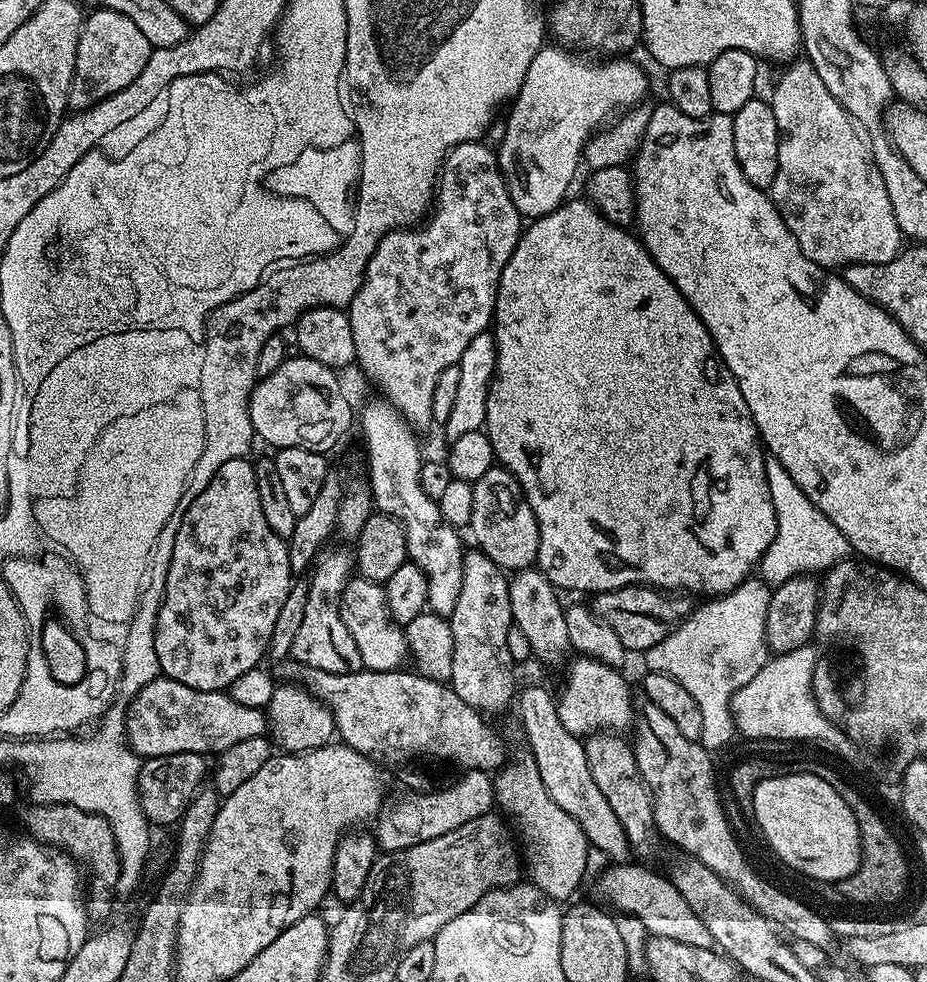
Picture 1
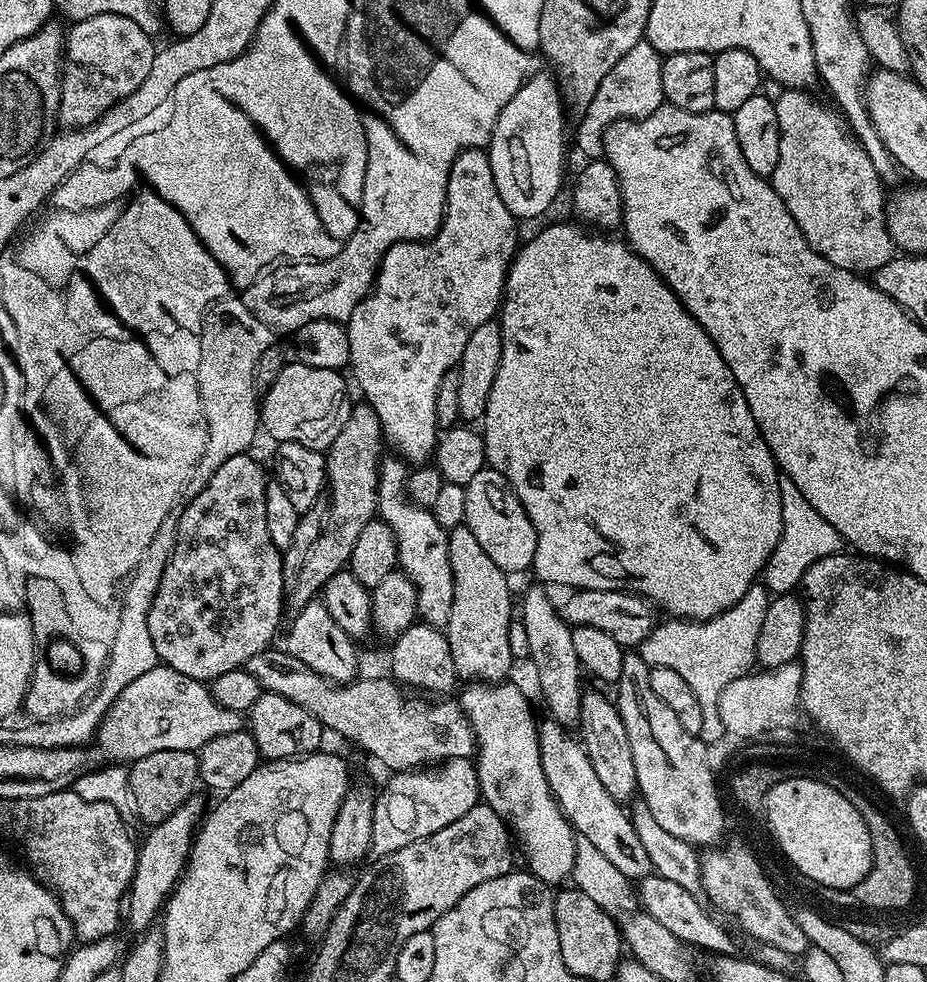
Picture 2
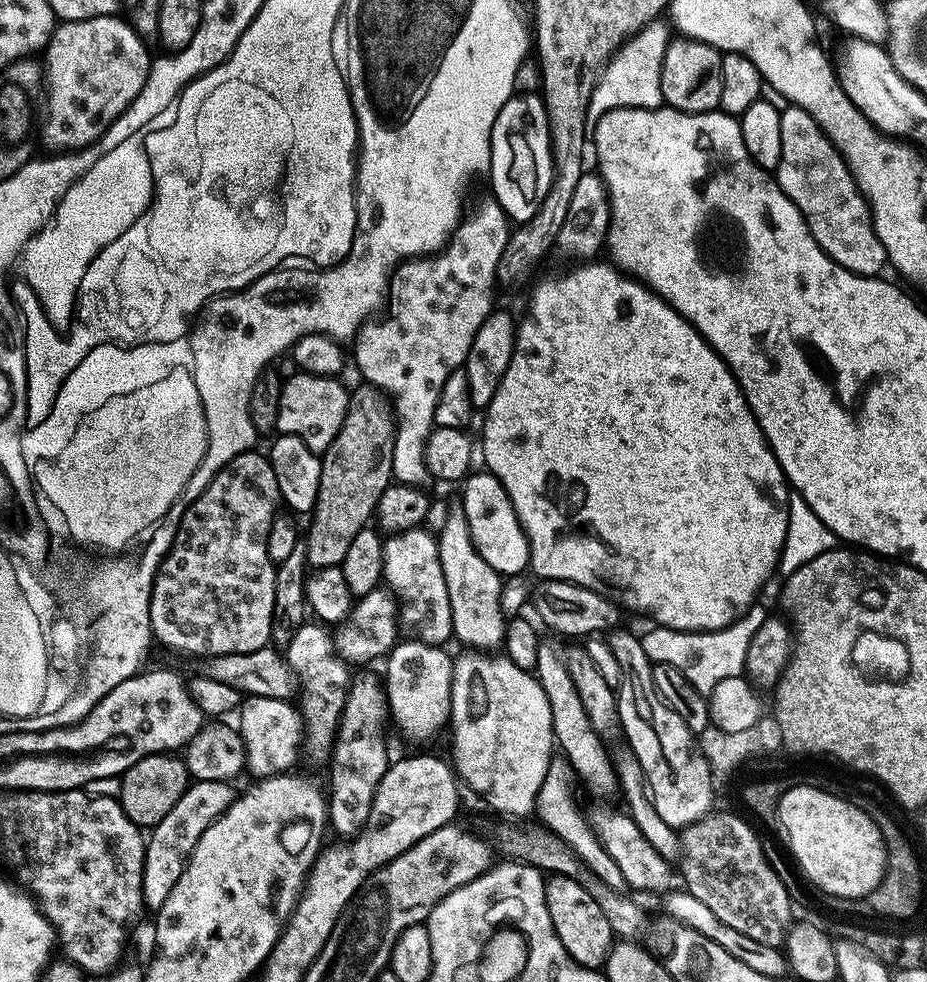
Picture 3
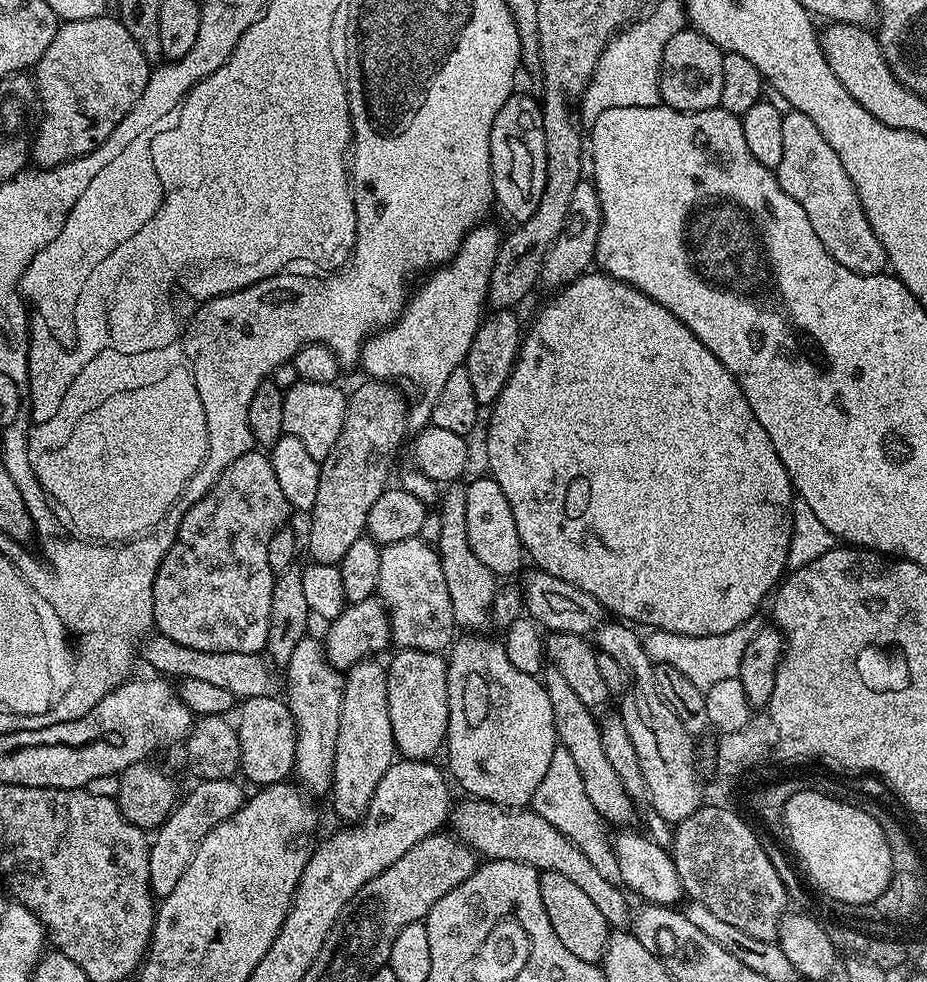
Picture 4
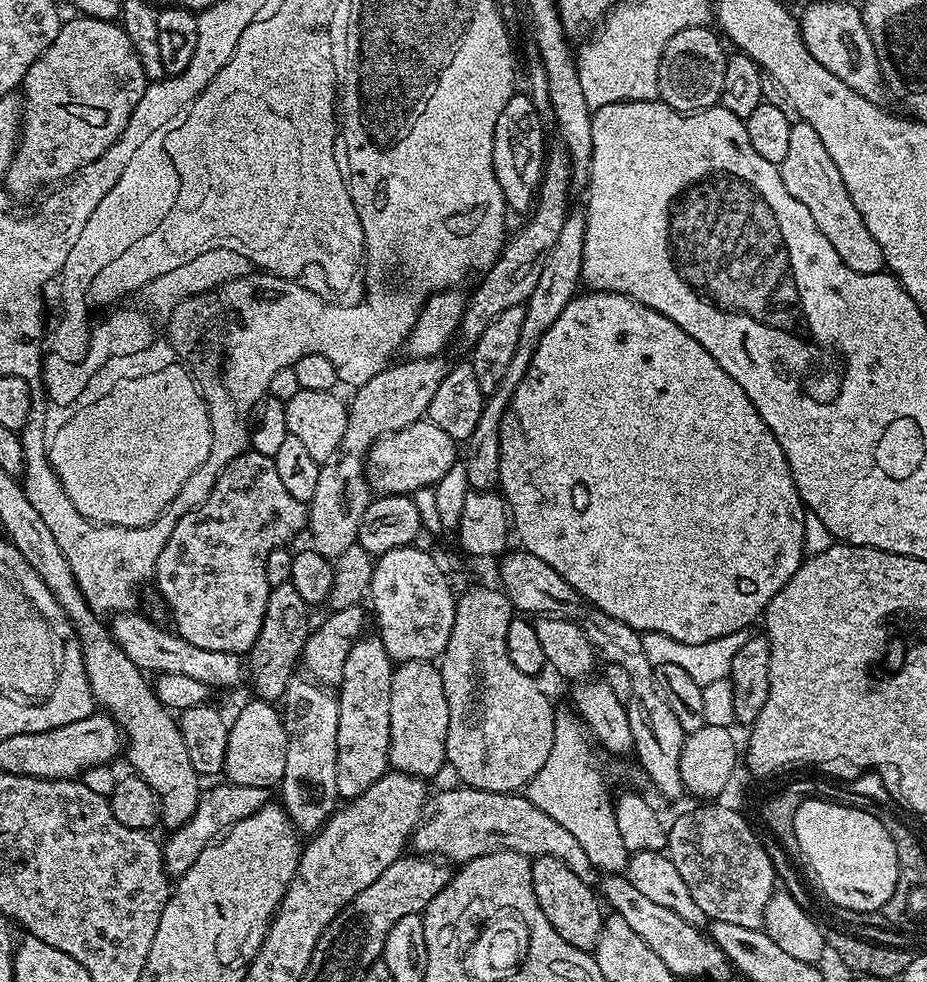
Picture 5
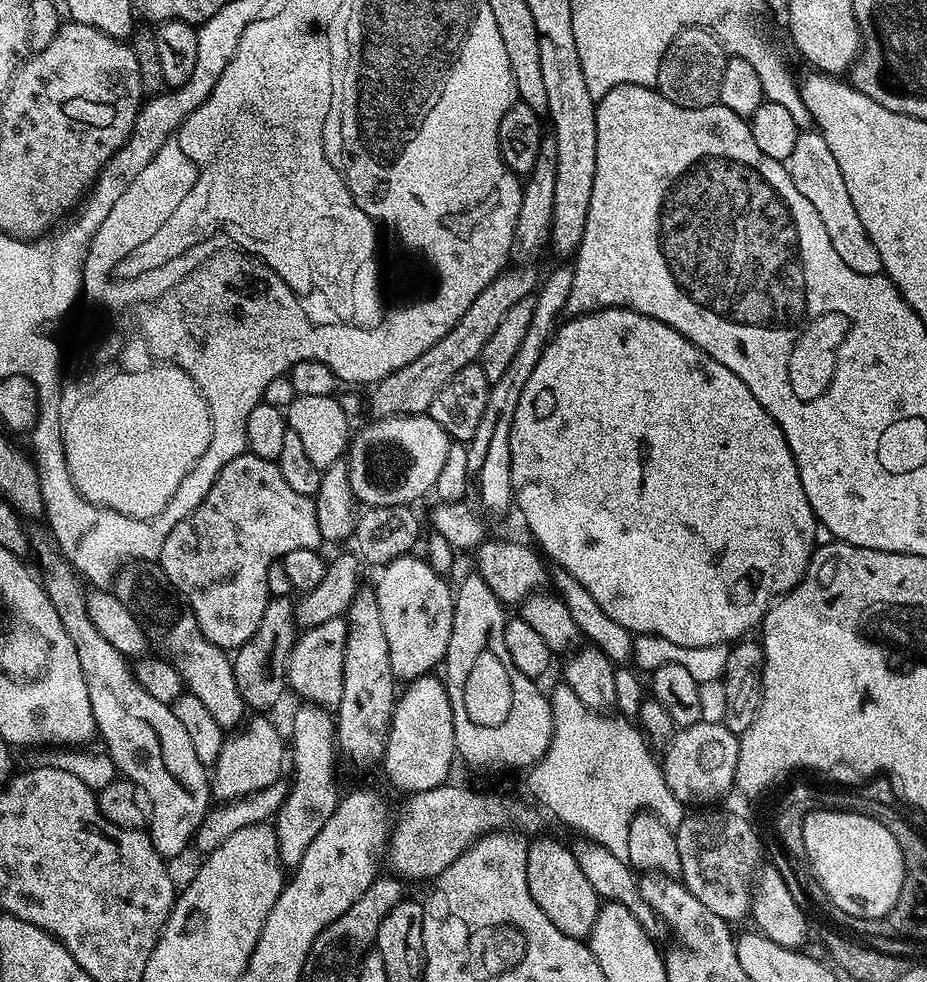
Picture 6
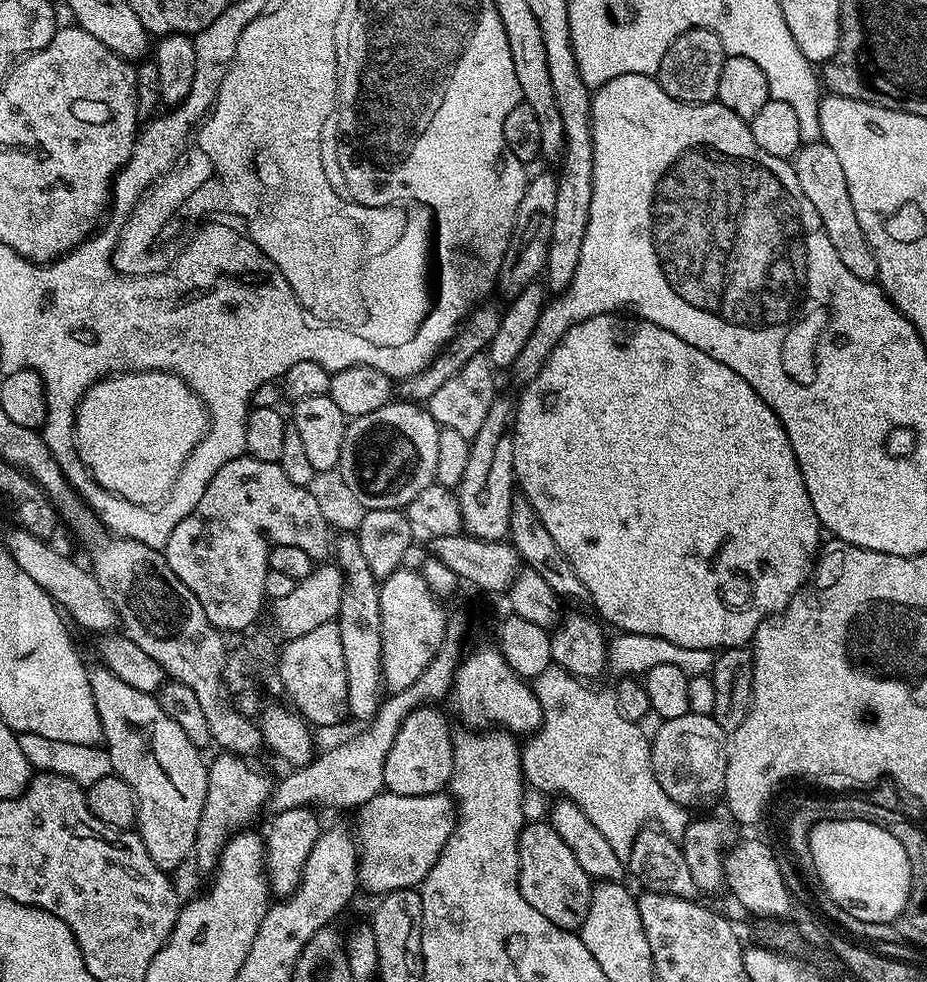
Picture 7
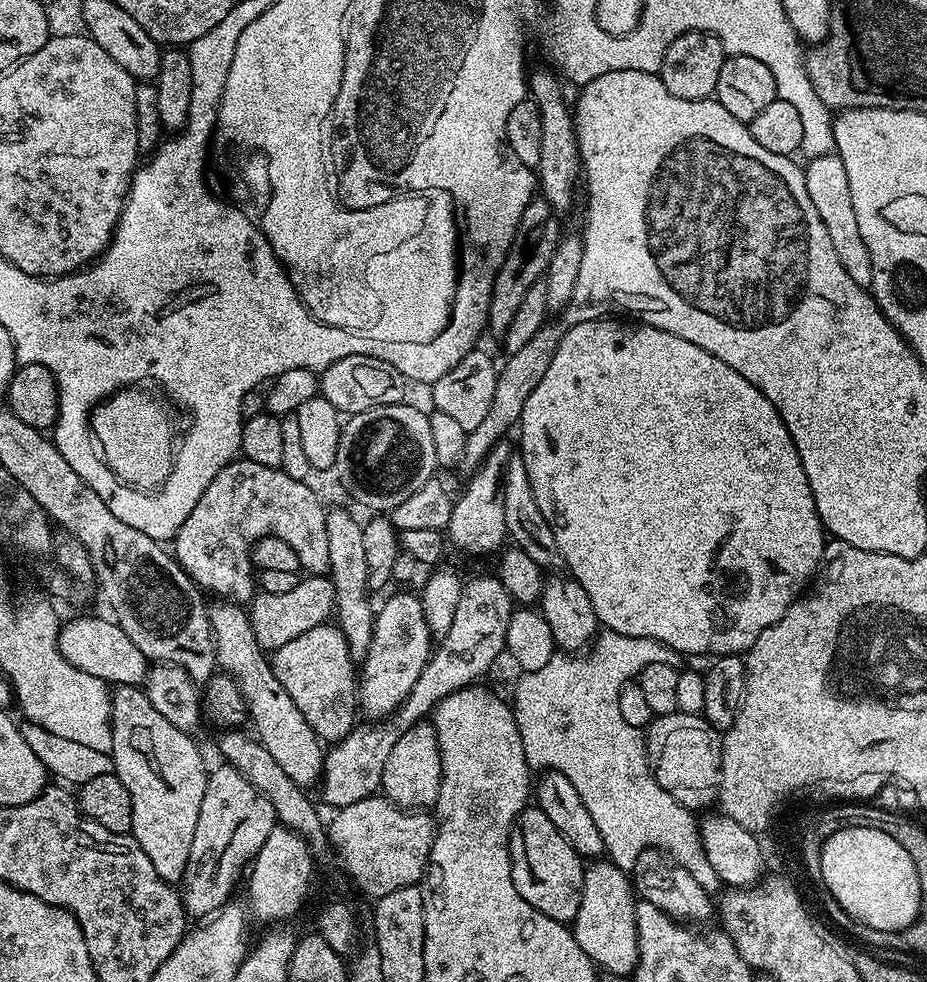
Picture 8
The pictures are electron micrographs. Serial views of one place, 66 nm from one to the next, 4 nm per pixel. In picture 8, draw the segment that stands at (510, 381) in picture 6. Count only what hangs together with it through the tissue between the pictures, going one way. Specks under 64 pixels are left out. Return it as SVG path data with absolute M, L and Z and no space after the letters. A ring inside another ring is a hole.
M507 443L494 445L488 456L471 473L464 493L455 497L450 514L450 522L446 529L447 539L460 552L468 556L488 556L499 553L508 540L506 530L506 514L502 510L502 494L504 493L504 467L508 464L510 449Z

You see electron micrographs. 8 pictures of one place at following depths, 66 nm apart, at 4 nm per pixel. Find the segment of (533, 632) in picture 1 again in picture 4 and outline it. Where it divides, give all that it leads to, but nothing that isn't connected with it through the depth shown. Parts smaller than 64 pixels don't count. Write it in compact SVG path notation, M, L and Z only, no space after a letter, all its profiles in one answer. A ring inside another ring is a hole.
M548 666L543 669L542 683L546 694L549 695L550 705L553 707L553 722L556 724L559 743L574 758L574 766L578 766L578 772L582 774L582 784L586 786L586 794L596 807L600 819L605 822L613 820L616 824L624 824L620 826L631 825L628 823L635 818L637 805L626 790L626 786L622 786L622 778L614 774L614 766L610 766L610 761L606 759L606 750L602 750L600 725L593 709L587 708L578 699L578 694L570 690L566 678L562 678L562 674L558 674L556 668Z

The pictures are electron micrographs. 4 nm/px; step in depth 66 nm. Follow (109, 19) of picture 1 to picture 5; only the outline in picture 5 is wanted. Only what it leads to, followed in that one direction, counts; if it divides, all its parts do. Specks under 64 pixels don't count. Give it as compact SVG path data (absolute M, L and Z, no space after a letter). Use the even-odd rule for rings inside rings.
M83 14L75 17L77 20L65 19L61 23L58 30L58 38L54 38L54 42L50 42L50 46L40 55L34 62L34 66L30 66L30 70L24 75L22 85L22 119L20 121L20 143L16 145L16 153L10 162L10 170L6 174L6 178L2 182L3 187L8 187L7 191L13 197L16 196L32 196L39 190L43 184L56 184L59 180L67 181L69 178L75 177L84 171L86 165L97 160L102 154L106 154L106 150L110 150L110 146L115 140L120 139L122 130L126 130L126 122L130 122L130 114L134 114L134 110L138 106L138 102L142 98L146 87L144 79L144 71L142 70L142 62L138 62L138 54L134 50L134 46L130 42L130 38L126 38L124 29L119 23L111 20L95 20L93 16Z

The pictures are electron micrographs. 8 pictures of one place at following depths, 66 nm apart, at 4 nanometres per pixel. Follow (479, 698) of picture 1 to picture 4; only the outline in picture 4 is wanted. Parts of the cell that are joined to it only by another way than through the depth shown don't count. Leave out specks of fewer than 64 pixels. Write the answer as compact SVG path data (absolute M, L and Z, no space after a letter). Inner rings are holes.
M452 482L443 489L438 513L441 516L441 534L434 545L440 553L442 575L446 578L446 590L450 590L450 602L454 606L454 618L463 628L480 628L491 621L492 603L498 589L497 577L470 550L470 538L466 534L466 487L463 483Z

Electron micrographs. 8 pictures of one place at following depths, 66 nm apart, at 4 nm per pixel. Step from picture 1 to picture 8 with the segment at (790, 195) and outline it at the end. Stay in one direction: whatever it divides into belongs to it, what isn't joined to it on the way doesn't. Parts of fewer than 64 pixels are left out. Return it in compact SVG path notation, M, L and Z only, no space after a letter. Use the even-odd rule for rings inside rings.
M835 154L814 158L807 161L803 169L806 194L810 194L810 202L814 202L814 210L818 210L818 218L822 218L826 234L830 234L830 242L838 253L838 262L842 262L842 270L846 270L846 274L855 280L871 281L870 250L866 250L866 242L862 242L862 233L858 230L858 214L854 214L854 202L850 199L850 178L846 178L846 166L842 158Z

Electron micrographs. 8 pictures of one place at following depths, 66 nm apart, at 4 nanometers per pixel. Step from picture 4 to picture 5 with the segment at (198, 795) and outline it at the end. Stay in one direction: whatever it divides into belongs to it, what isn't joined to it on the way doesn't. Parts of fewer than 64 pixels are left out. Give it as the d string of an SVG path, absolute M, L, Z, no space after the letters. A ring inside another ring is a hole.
M221 782L213 788L205 787L200 793L200 801L192 817L180 828L169 831L168 841L163 841L164 871L172 878L186 874L186 870L190 870L194 862L198 862L198 854L202 854L202 850L215 844L235 824L250 818L250 814L258 814L258 810L262 810L268 803L270 803L269 789L262 786Z

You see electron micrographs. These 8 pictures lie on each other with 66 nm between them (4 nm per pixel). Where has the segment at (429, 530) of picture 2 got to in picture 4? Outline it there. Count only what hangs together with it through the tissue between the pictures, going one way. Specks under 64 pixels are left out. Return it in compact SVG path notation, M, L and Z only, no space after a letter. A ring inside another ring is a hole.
M419 538L383 545L376 590L388 610L391 643L397 644L397 649L443 653L453 643L452 631L457 631L458 625L450 602L450 590L446 590L446 578L442 575L440 553L433 545Z

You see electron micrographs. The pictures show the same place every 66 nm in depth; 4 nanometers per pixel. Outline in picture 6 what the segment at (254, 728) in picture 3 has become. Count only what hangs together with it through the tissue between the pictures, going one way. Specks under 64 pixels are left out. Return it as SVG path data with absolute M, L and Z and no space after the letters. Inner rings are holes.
M256 714L239 730L233 731L222 746L222 754L218 754L214 767L210 772L210 796L213 801L227 802L237 800L246 794L254 794L254 790L262 790L274 782L278 782L286 772L286 740L264 714Z

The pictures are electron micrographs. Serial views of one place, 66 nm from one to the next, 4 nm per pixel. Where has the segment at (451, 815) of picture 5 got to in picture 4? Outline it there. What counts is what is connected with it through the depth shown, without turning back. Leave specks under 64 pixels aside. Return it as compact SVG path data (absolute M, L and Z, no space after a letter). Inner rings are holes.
M464 798L457 808L455 805L451 809L450 828L457 840L488 860L522 862L540 872L566 874L566 878L570 878L570 882L578 882L578 887L594 901L594 906L602 910L602 918L606 918L613 929L623 929L629 923L629 897L617 885L602 878L602 874L591 865L590 858L582 854L580 847L554 826L550 826L550 822L546 822L546 818L537 812L527 807L509 808L488 800Z

